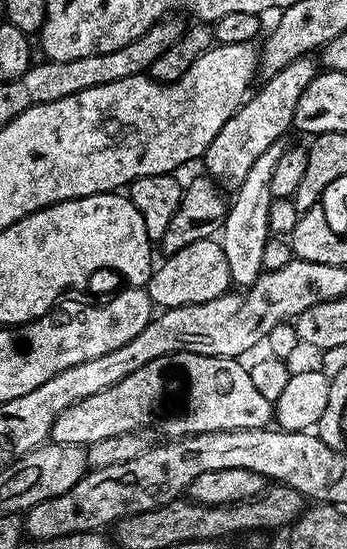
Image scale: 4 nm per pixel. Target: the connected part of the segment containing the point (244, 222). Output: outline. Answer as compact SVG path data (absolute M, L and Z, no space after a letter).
M279 139L271 146L267 146L267 150L263 150L263 154L259 154L258 160L251 165L251 170L247 170L243 182L232 193L229 200L229 209L219 233L219 243L227 258L229 279L241 290L250 288L263 271L263 246L267 246L267 242L271 239L268 214L275 199L269 192L269 187L275 171L275 162L283 158L286 147L284 139Z

